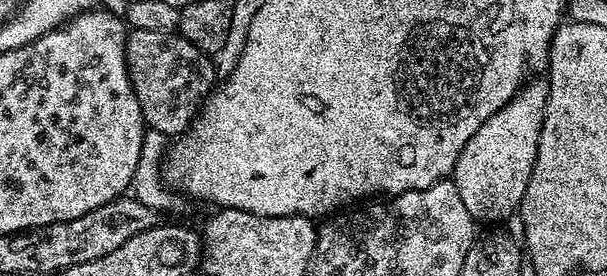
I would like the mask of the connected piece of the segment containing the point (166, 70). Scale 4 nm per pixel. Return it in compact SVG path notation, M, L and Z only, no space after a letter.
M132 29L125 39L125 67L146 127L171 137L189 129L201 99L214 89L217 77L212 57L195 48L179 32Z

